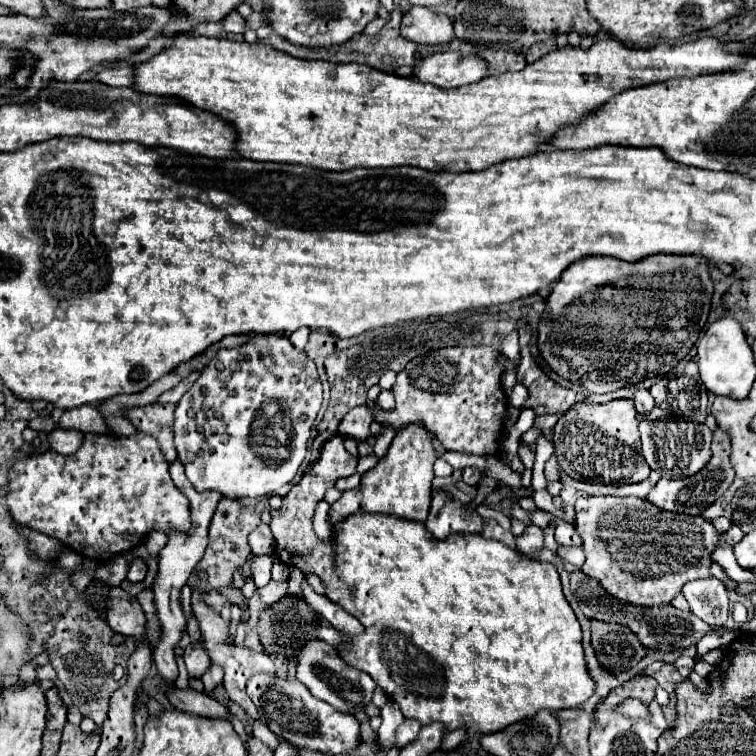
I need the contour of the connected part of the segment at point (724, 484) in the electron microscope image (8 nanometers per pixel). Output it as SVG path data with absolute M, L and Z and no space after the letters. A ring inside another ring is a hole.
M719 426L713 432L713 444L711 444L713 452L711 452L711 460L705 464L705 468L701 468L695 476L689 476L685 480L665 480L661 478L655 488L649 494L649 502L655 504L661 510L669 510L669 512L679 512L679 514L691 514L691 516L701 516L701 512L711 506L717 498L721 498L725 494L725 490L731 486L733 478L735 478L735 470L731 468L731 438L727 436L727 432L723 432Z

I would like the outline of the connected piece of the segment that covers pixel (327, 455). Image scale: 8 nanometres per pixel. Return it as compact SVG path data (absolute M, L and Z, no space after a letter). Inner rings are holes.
M333 436L331 440L327 440L321 448L321 456L319 460L313 464L311 470L307 470L301 478L299 484L295 484L291 488L291 492L283 498L283 506L279 510L271 510L271 522L269 528L275 536L275 554L277 558L287 564L287 566L297 566L305 576L307 574L317 574L321 578L321 582L327 588L327 598L339 606L343 606L351 616L355 616L365 632L361 636L353 636L353 634L345 634L349 638L349 642L345 646L339 646L339 654L341 658L349 664L349 666L357 666L359 670L367 672L375 684L391 698L399 704L401 712L405 718L415 718L419 720L423 726L431 724L431 722L443 722L447 728L447 734L465 726L467 728L467 736L475 736L475 734L489 734L489 732L499 732L519 720L531 718L537 710L547 708L551 712L561 710L561 708L575 708L581 706L583 702L587 702L595 690L595 682L591 680L591 676L587 674L585 668L585 656L583 656L583 646L581 646L581 626L577 622L577 616L573 614L569 602L565 600L563 592L561 592L561 580L557 570L553 568L553 564L539 560L539 558L527 558L523 554L519 554L517 550L509 548L507 544L499 542L499 540L487 540L483 536L477 534L453 534L447 536L445 540L435 540L435 536L431 536L431 532L427 532L423 522L413 522L413 520L403 520L397 516L387 516L387 514L367 514L367 512L355 512L351 516L347 516L345 520L341 520L339 524L335 524L333 530L333 538L329 542L321 542L313 530L313 514L317 504L323 500L325 492L329 488L334 487L335 482L343 476L351 476L355 474L355 466L357 466L357 458L353 458L345 446L343 446L343 436Z

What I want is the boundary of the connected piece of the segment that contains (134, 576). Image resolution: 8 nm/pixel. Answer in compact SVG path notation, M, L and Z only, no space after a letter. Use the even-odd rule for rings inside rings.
M141 558L133 560L133 562L131 562L131 568L129 568L129 574L127 574L127 580L135 584L135 582L143 582L145 576L147 576L147 566L145 566L145 562L143 562Z

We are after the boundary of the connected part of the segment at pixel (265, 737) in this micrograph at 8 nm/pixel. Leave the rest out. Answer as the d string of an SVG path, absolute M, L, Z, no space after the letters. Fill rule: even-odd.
M255 720L255 722L253 722L253 736L259 738L261 742L265 742L271 750L275 750L275 748L279 746L277 736L275 736L275 734L267 728L267 724L263 724L261 720Z

